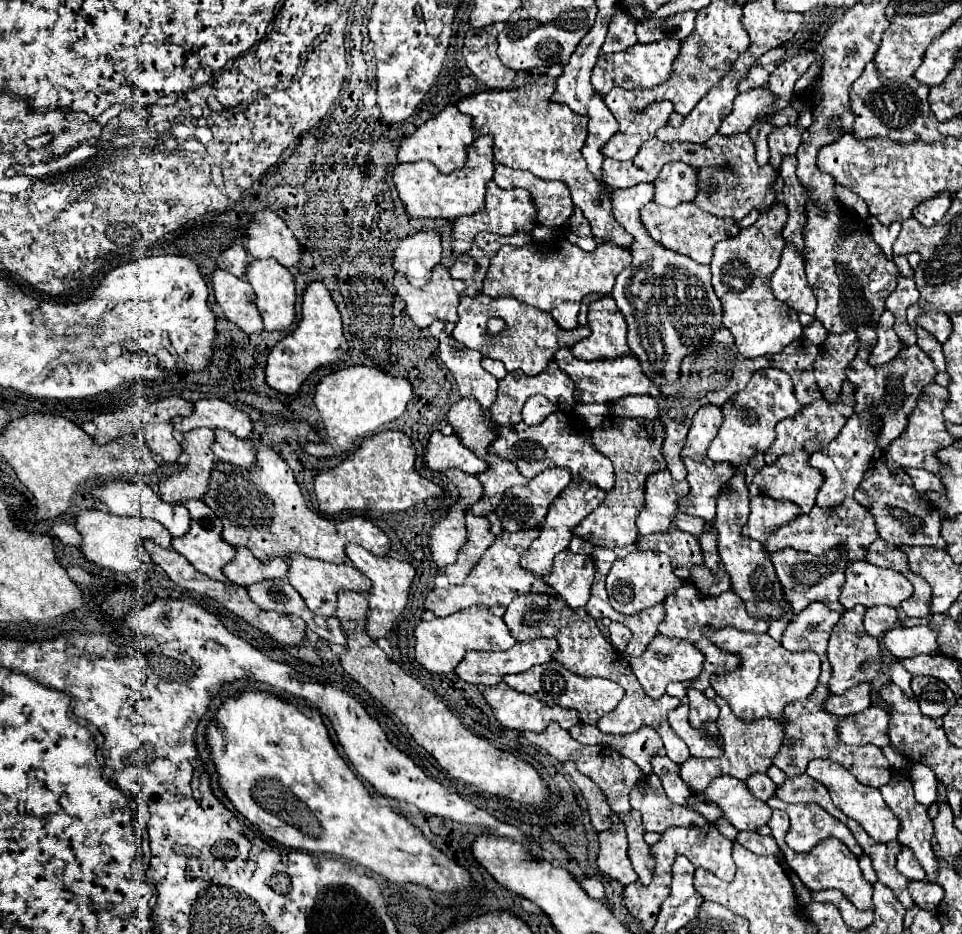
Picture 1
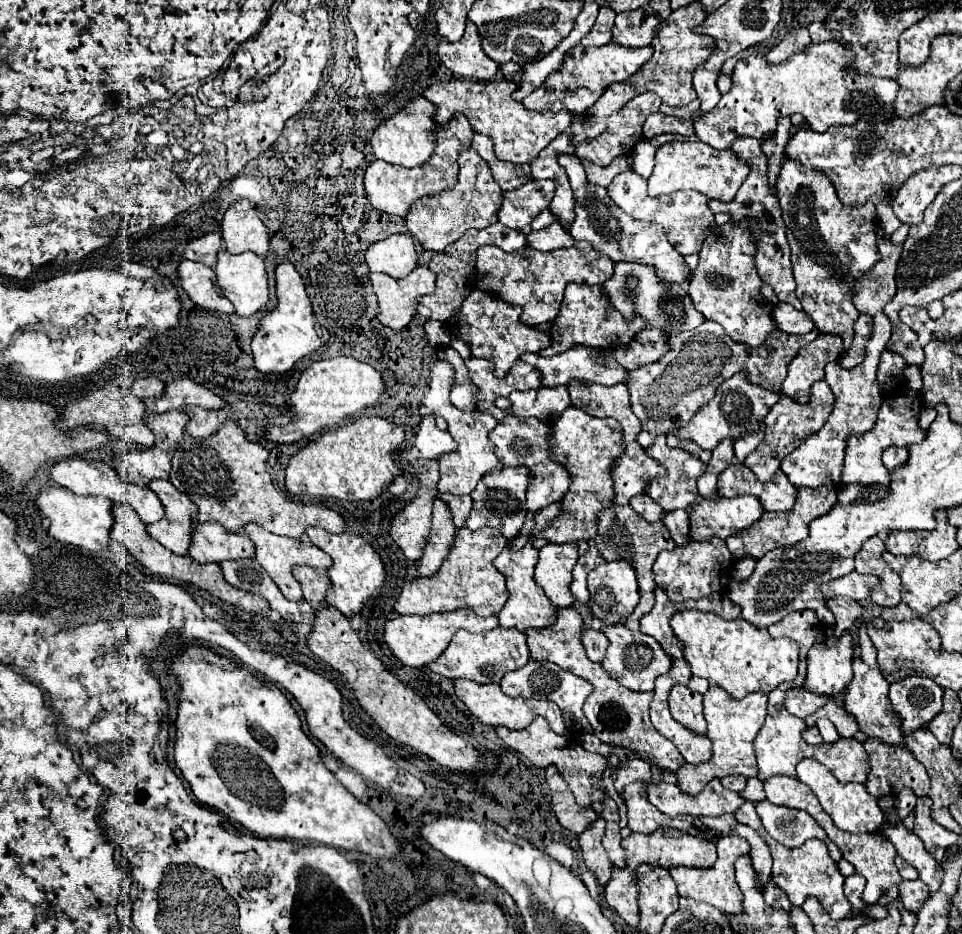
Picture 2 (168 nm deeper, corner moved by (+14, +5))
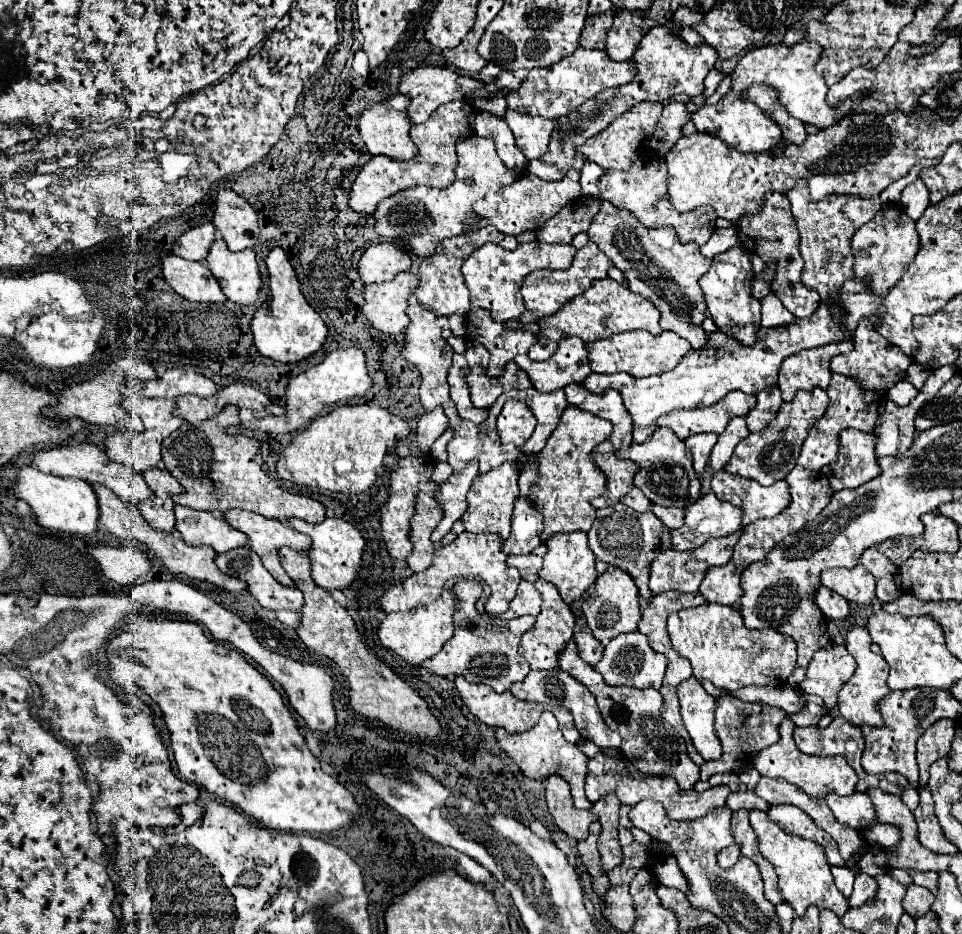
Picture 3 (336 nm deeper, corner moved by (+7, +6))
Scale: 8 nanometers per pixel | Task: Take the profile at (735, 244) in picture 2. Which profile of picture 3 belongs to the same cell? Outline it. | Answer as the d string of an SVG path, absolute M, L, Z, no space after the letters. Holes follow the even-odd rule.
M737 246L737 248L729 248L729 252L723 252L721 256L715 256L709 272L699 280L699 284L705 294L707 310L713 322L717 324L717 328L723 332L729 332L733 338L737 338L745 346L755 344L757 332L761 328L761 302L751 292L753 264L751 264L749 252Z

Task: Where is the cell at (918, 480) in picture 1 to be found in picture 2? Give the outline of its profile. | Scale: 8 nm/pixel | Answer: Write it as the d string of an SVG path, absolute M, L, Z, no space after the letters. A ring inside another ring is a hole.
M888 447L884 453L882 453L882 463L884 467L890 471L890 469L896 469L898 465L902 465L902 461L906 461L906 453L908 449L906 447Z

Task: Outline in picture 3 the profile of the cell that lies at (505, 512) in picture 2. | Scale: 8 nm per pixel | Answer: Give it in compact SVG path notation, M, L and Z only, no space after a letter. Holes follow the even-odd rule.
M503 462L499 468L493 468L487 474L479 474L473 480L473 486L467 494L467 510L461 518L467 532L473 532L473 534L493 532L505 540L511 536L513 504L519 498L519 486L517 486L519 476L517 476L517 472L513 472L513 464L515 462Z

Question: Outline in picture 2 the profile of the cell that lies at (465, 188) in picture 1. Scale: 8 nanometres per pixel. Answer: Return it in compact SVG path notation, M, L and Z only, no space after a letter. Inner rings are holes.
M454 113L452 119L448 123L436 125L434 129L434 137L436 137L436 147L434 153L430 155L430 159L414 169L406 169L400 165L392 165L392 163L384 163L384 161L372 161L364 173L364 193L366 199L370 201L370 205L378 211L390 213L390 215L398 215L404 217L410 209L410 205L416 201L416 197L422 195L434 195L450 185L454 185L454 181L458 181L458 163L456 157L462 149L470 147L472 141L472 125L468 123L468 119L462 113Z

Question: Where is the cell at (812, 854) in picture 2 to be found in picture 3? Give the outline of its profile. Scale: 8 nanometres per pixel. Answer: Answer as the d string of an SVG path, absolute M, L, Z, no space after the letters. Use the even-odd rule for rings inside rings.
M751 810L749 812L749 822L751 822L751 826L753 826L753 830L755 830L755 834L761 842L759 844L761 854L775 866L783 900L793 906L797 916L801 916L807 910L807 906L829 908L839 918L849 910L847 898L841 896L839 888L833 884L831 866L827 862L827 856L825 856L825 850L821 848L821 844L785 834L775 822L769 820L767 812L761 812L761 810Z

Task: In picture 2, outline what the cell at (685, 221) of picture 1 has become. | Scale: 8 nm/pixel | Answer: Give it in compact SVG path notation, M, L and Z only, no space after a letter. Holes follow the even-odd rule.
M632 169L618 173L618 177L614 177L614 181L608 187L608 197L622 209L626 211L630 217L638 219L638 221L650 221L650 223L658 223L666 229L668 233L668 241L670 245L682 253L682 255L690 255L690 253L698 253L704 239L714 231L716 223L714 223L714 213L708 207L708 199L702 193L696 191L678 191L672 193L670 197L648 197L646 193L646 181L634 173Z

